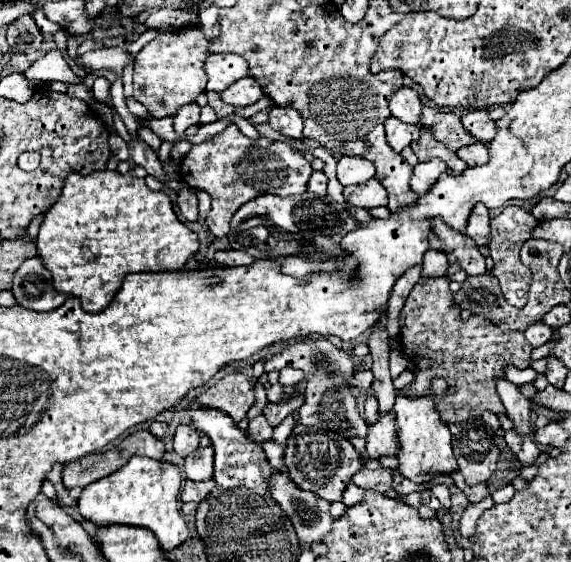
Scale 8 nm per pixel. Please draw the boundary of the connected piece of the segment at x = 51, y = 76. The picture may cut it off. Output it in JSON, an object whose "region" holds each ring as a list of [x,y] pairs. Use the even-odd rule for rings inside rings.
{"region":[[[51,49],[47,51],[43,57],[39,57],[25,73],[27,79],[37,79],[37,81],[63,81],[67,85],[75,85],[75,83],[83,83],[67,65],[65,57],[61,55],[61,51]]]}

